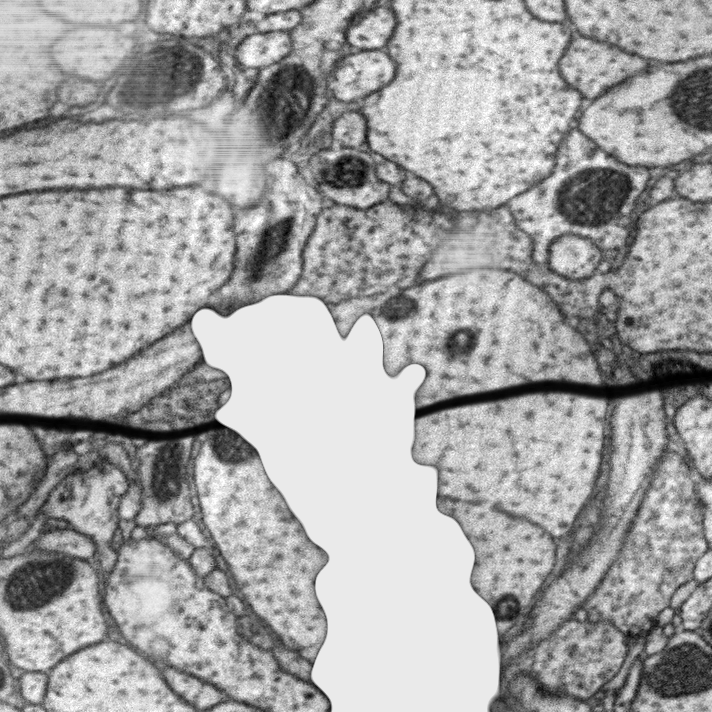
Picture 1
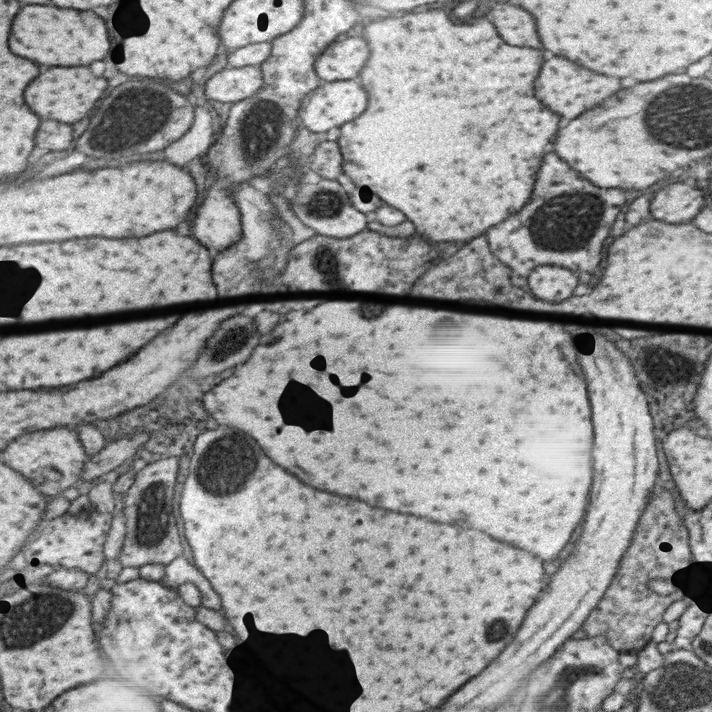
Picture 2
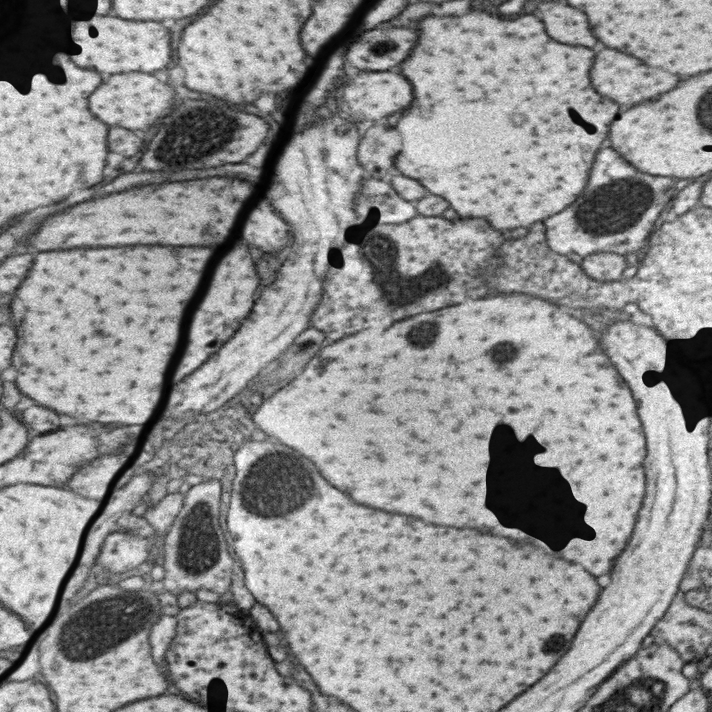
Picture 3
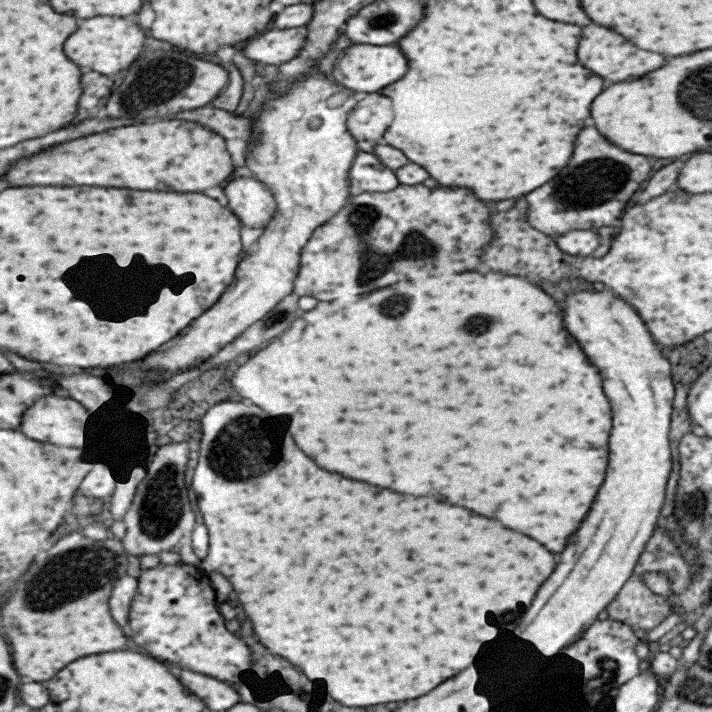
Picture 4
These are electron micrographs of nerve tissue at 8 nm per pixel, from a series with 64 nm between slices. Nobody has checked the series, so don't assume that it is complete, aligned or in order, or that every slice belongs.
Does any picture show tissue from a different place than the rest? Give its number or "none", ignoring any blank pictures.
none

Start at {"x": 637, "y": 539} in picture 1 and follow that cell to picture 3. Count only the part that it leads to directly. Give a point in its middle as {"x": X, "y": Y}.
{"x": 689, "y": 630}

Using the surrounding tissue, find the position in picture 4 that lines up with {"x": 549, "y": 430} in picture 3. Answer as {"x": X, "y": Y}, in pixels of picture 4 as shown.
{"x": 514, "y": 405}

